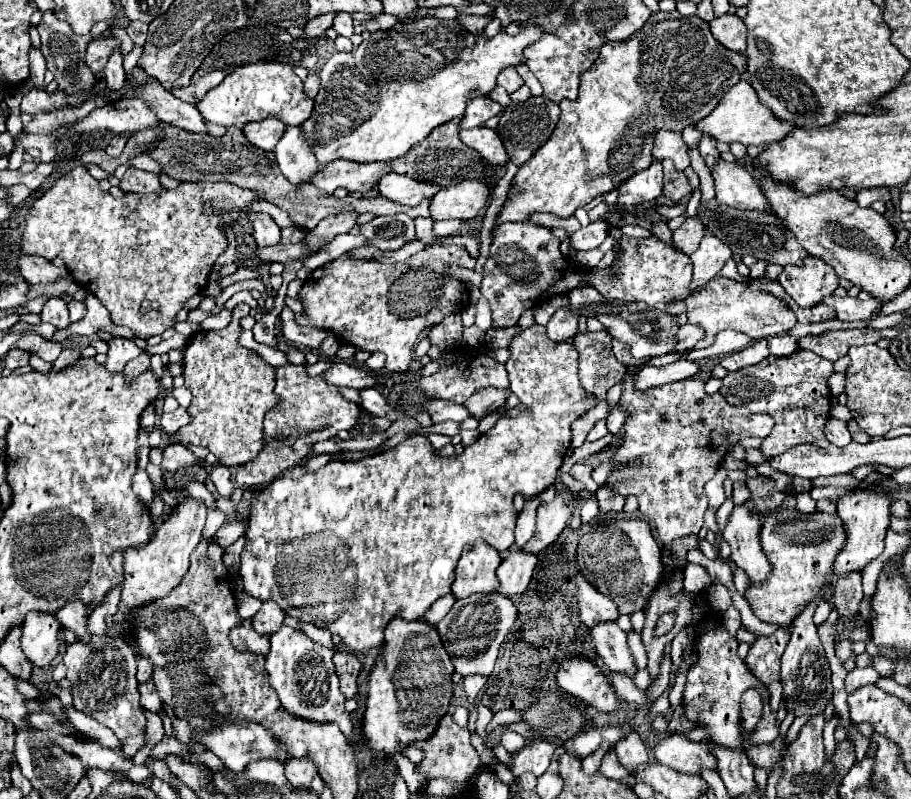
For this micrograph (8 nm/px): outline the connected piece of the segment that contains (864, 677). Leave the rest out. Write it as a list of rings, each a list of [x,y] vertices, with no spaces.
[[[854,668],[854,670],[848,672],[848,676],[846,676],[846,692],[852,694],[852,692],[858,690],[860,686],[876,684],[878,678],[880,678],[880,674],[878,674],[874,668]]]

